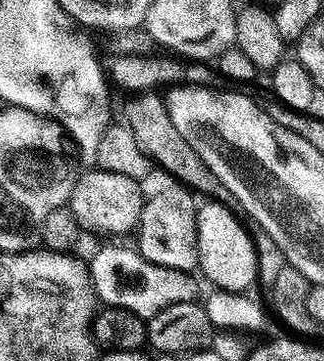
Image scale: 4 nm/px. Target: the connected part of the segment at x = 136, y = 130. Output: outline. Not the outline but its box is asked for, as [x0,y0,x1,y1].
[121,93,233,205]

